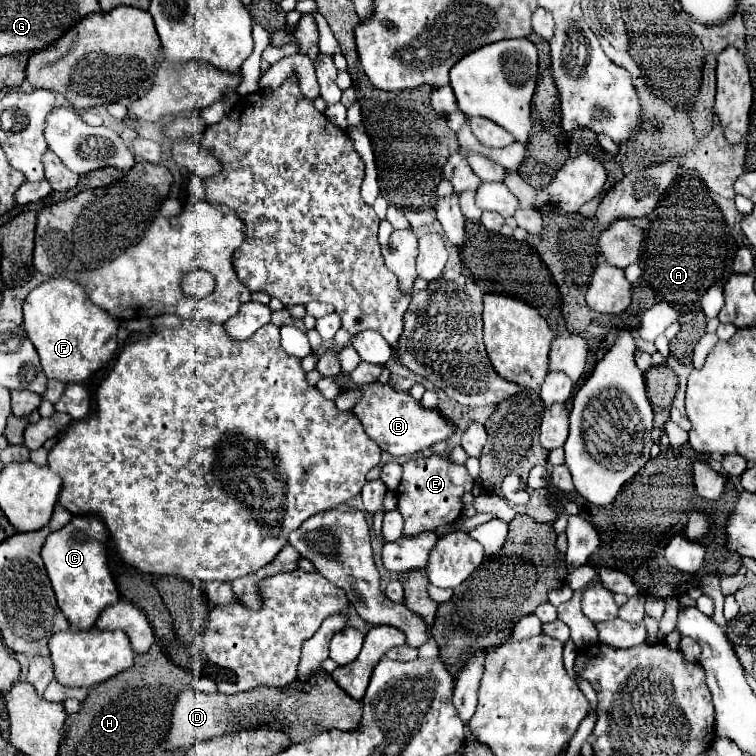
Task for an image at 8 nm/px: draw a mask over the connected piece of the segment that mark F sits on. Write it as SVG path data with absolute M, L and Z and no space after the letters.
M49 278L47 282L33 288L29 292L29 296L25 298L23 318L25 318L23 326L27 330L29 340L37 348L37 354L41 358L41 366L43 366L43 372L47 374L47 378L57 378L67 384L71 384L71 382L81 384L93 372L97 372L103 364L107 364L117 350L119 320L111 318L105 310L101 310L97 304L93 304L89 300L89 296L85 296L85 290L81 288L81 284L77 284L69 278Z

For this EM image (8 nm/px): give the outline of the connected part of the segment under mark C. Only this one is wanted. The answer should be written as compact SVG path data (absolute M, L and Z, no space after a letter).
M73 516L69 526L63 526L47 536L47 542L41 550L57 604L75 630L93 628L99 614L107 606L119 602L119 592L107 566L107 548L101 540L109 540L109 536L99 518Z

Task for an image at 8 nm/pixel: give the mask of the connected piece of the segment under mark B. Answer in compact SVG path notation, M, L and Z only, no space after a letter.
M367 384L367 386L353 386L363 390L363 398L353 408L355 416L363 422L365 432L373 442L381 446L381 450L393 456L413 456L421 450L431 448L435 442L447 440L455 434L455 424L447 420L437 408L425 408L419 400L415 400L407 392L395 392L389 384Z

